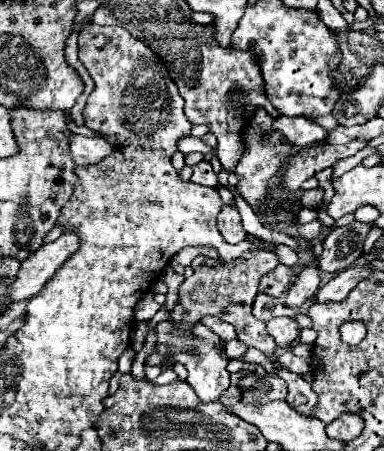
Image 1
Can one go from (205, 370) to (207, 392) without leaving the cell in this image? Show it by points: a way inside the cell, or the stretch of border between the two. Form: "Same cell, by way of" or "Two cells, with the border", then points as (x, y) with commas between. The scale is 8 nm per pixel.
Same cell, by way of (200, 381)

